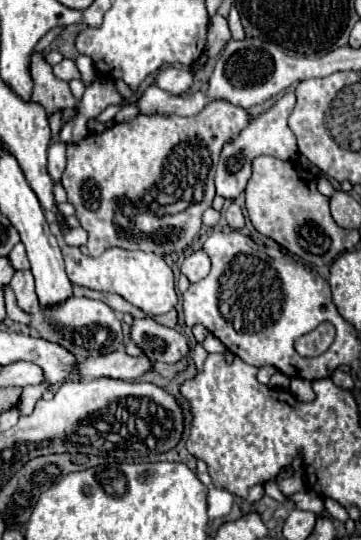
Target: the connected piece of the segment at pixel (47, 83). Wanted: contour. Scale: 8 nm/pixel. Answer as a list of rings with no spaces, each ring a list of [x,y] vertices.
[[[33,53],[31,77],[33,77],[31,103],[39,103],[47,111],[47,117],[57,113],[63,105],[77,105],[77,99],[73,97],[69,83],[55,79],[51,65],[43,61],[41,53]]]

